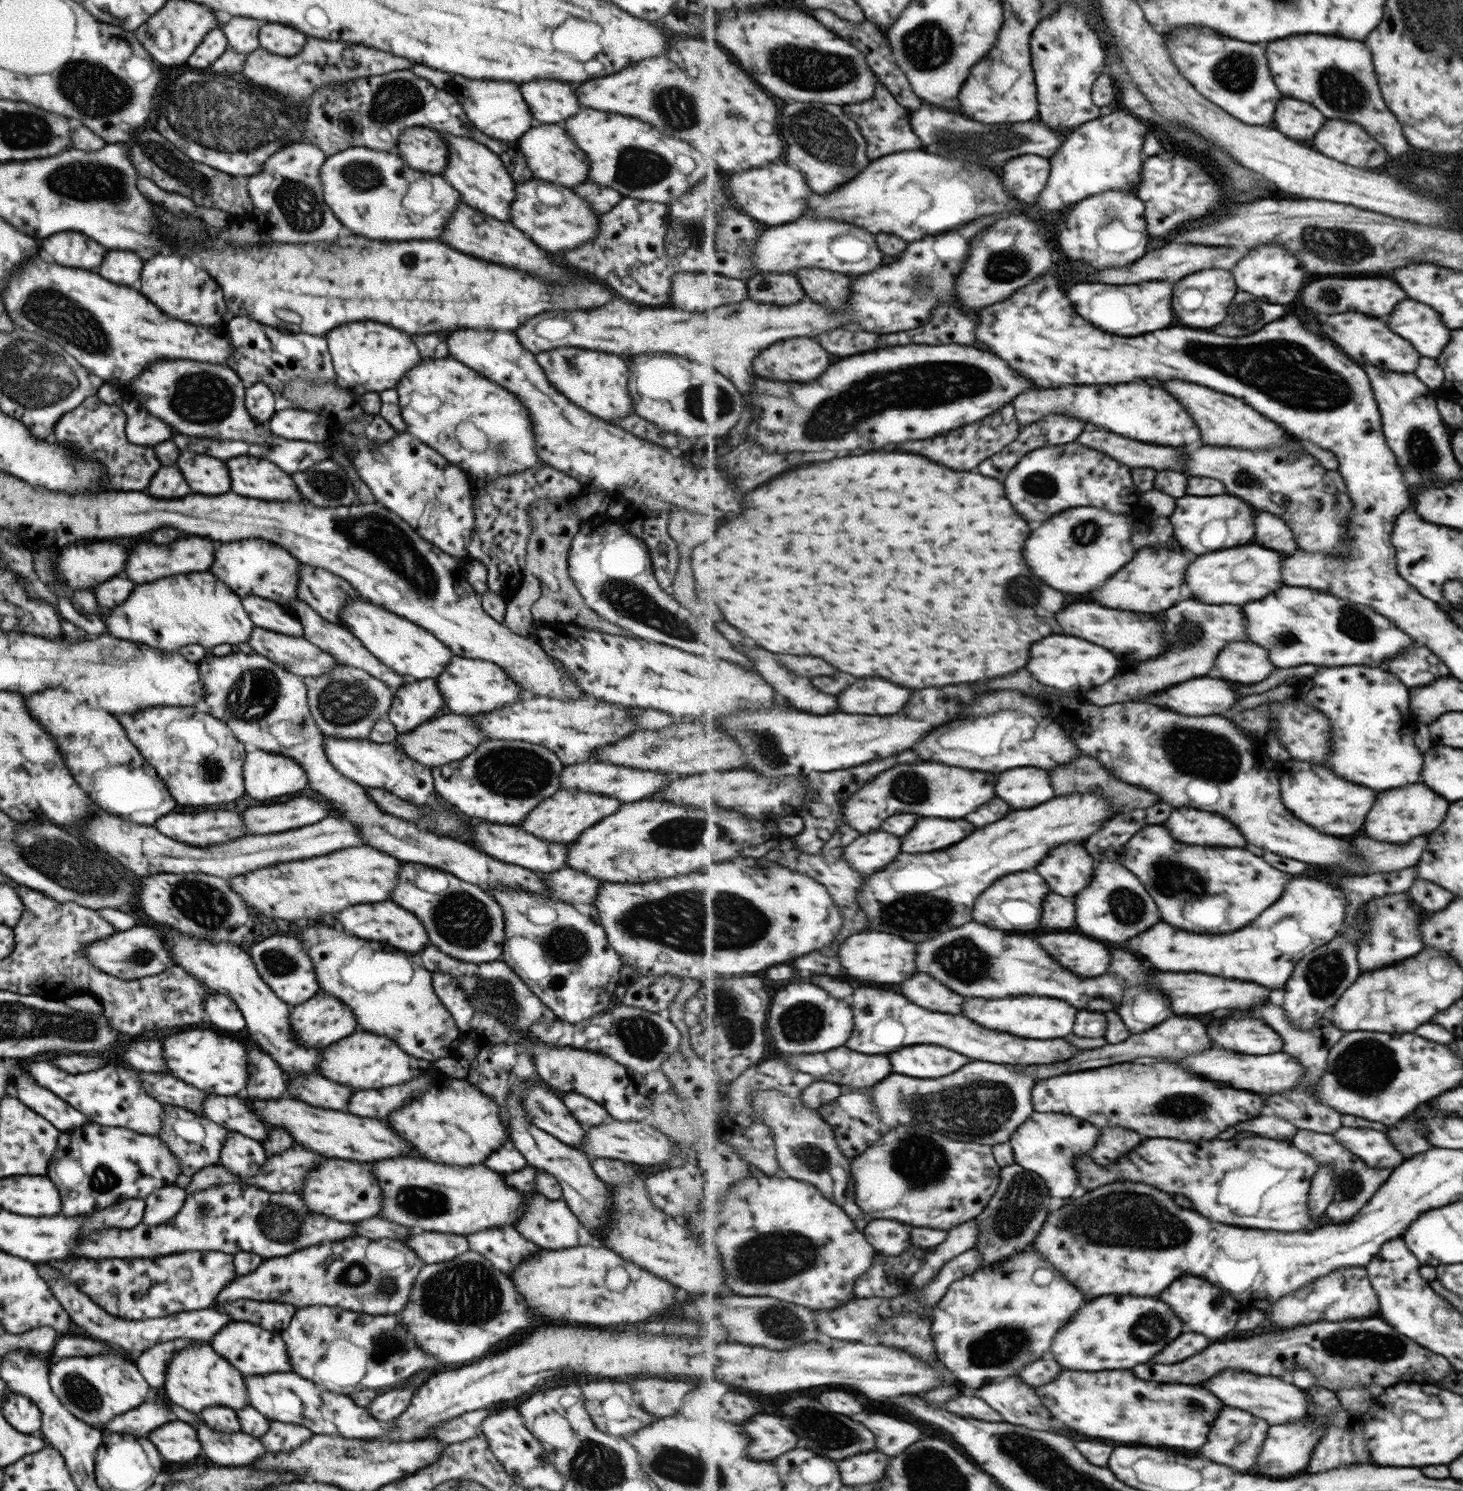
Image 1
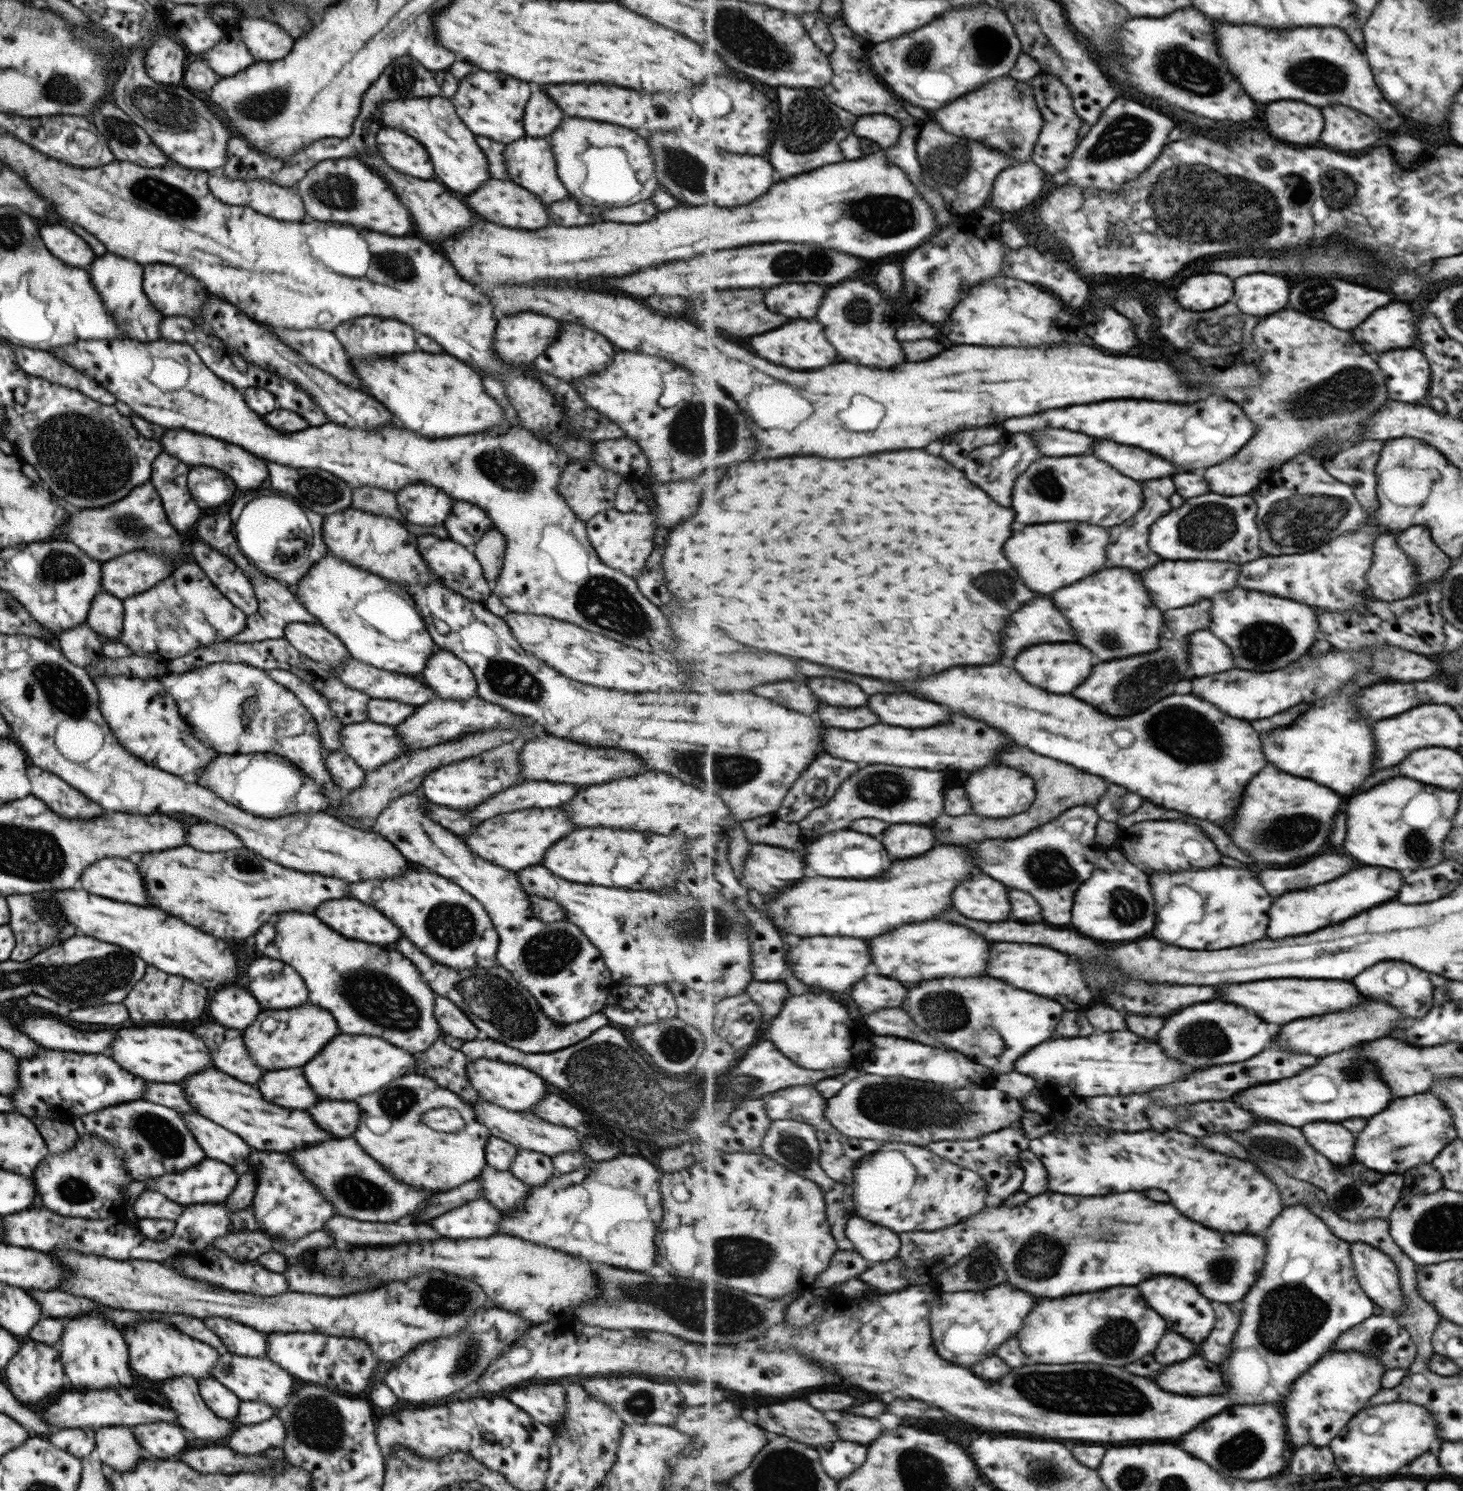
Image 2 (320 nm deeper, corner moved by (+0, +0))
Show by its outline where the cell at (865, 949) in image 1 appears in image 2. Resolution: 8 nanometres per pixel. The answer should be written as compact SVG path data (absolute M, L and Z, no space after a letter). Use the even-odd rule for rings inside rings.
M819 936L819 938L803 938L789 950L787 960L795 970L795 978L799 978L801 982L809 986L821 986L825 990L845 992L867 974L867 966L871 964L871 954L863 938Z

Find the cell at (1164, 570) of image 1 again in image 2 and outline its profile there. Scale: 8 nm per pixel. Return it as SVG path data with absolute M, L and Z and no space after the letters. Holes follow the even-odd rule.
M1103 570L1085 578L1085 582L1075 582L1065 590L1057 590L1057 594L1051 594L1049 598L1053 598L1057 608L1065 612L1077 632L1077 642L1093 650L1101 662L1155 652L1161 648L1160 634L1166 618L1159 608L1153 606L1141 582L1141 574L1135 570Z

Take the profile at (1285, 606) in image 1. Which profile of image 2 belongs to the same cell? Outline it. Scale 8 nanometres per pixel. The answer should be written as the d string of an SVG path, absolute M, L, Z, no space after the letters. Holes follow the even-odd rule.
M1235 587L1212 602L1209 629L1229 646L1235 667L1243 670L1279 670L1291 661L1309 656L1312 646L1322 638L1317 609L1313 605L1243 587Z

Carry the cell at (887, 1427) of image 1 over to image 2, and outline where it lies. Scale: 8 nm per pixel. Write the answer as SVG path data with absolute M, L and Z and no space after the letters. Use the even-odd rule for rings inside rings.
M847 1414L843 1420L837 1422L839 1428L839 1436L843 1436L845 1440L851 1442L861 1442L869 1446L875 1438L879 1438L879 1434L885 1430L885 1426L875 1420L875 1418L863 1418L863 1416L853 1416Z

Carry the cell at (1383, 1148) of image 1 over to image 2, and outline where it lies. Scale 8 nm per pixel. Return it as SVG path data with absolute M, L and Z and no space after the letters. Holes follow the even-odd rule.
M1313 1122L1309 1126L1303 1126L1305 1136L1309 1138L1311 1146L1317 1152L1325 1154L1333 1163L1341 1165L1341 1162L1351 1163L1355 1154L1355 1133L1349 1130L1343 1123Z

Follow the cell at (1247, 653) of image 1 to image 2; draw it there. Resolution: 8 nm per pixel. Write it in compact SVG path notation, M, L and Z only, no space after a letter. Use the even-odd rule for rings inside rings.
M1210 629L1192 634L1190 663L1197 676L1209 676L1235 668L1232 650Z

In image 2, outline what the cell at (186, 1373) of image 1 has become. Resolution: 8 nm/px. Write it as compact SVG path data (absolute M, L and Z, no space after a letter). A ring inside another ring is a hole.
M139 1321L121 1330L122 1338L128 1349L128 1365L151 1380L167 1380L168 1378L186 1376L199 1379L211 1377L210 1370L219 1352L203 1342L189 1338L169 1323L159 1321Z

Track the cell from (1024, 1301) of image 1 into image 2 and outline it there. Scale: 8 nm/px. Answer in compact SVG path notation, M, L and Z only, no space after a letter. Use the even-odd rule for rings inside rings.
M1005 1282L998 1284L995 1288L982 1290L981 1292L940 1292L939 1296L932 1304L932 1335L933 1341L937 1344L937 1351L943 1358L949 1358L952 1363L957 1362L961 1366L971 1368L975 1363L987 1357L996 1354L995 1350L1003 1346L1003 1342L1009 1338L1019 1338L1019 1332L1022 1329L1024 1318L1033 1310L1037 1298L1031 1294L1019 1290L1016 1286Z

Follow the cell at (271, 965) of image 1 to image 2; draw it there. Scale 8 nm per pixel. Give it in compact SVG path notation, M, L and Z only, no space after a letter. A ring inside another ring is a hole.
M259 957L245 970L247 988L255 1000L269 1010L293 1008L307 1002L308 990L303 979L288 964Z

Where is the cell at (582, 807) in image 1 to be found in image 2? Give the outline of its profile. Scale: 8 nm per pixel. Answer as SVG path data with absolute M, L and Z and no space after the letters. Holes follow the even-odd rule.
M545 808L545 810L517 810L509 814L499 814L489 820L479 822L467 836L463 836L463 844L477 854L479 858L507 868L507 870L521 870L531 864L539 864L543 850L547 850L557 838L563 838L570 833L573 826L559 808Z

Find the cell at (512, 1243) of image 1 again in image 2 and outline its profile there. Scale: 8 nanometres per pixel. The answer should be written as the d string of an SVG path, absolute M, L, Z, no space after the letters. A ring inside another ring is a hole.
M473 1199L433 1218L433 1230L449 1240L489 1238L497 1234L501 1216L485 1199Z

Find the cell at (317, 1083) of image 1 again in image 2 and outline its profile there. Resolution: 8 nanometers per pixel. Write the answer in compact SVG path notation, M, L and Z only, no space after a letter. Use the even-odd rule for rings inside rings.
M301 1068L264 1071L255 1086L267 1102L283 1108L303 1110L317 1102L315 1094L311 1092L309 1084L303 1078Z

